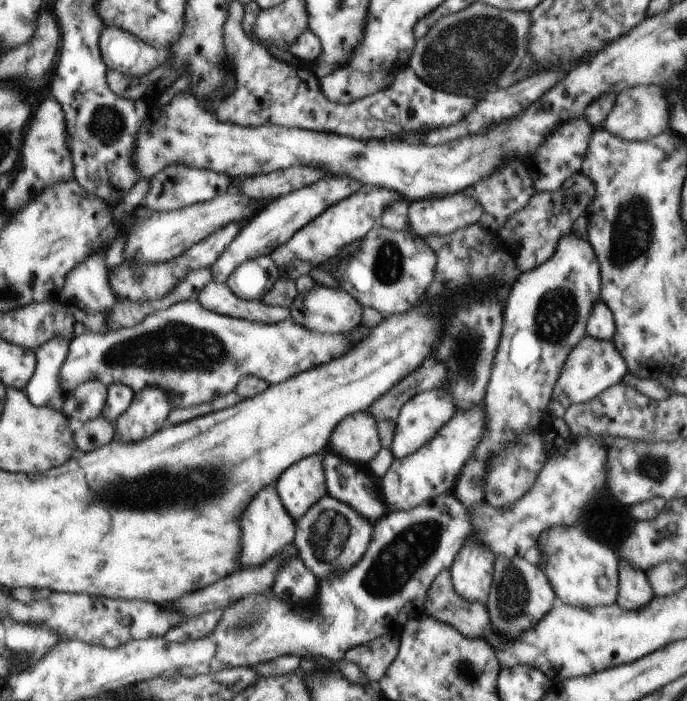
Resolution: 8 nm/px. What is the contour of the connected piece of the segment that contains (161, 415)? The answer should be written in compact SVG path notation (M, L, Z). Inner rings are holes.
M146 388L144 392L137 392L137 399L130 406L130 410L117 422L116 441L134 442L132 438L144 438L152 436L158 430L164 428L164 424L169 424L170 414L176 403L170 398L170 393L162 388Z

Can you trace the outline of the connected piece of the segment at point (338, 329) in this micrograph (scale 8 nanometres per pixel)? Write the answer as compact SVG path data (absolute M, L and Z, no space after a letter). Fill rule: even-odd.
M317 284L312 290L297 294L290 304L291 318L299 325L305 326L314 332L322 334L350 333L360 326L363 308L360 301L352 293L346 292L344 288L332 288Z

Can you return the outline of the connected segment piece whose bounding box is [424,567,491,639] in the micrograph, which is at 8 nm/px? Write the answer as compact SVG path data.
M450 567L442 570L432 585L425 600L424 614L452 624L470 639L482 637L486 626L491 624L489 608L479 602L470 602L457 592Z

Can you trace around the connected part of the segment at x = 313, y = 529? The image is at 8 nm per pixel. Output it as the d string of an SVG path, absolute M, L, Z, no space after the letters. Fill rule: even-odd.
M329 494L296 522L294 546L300 560L316 578L328 578L332 574L348 570L354 562L360 560L372 534L370 522L362 513Z

